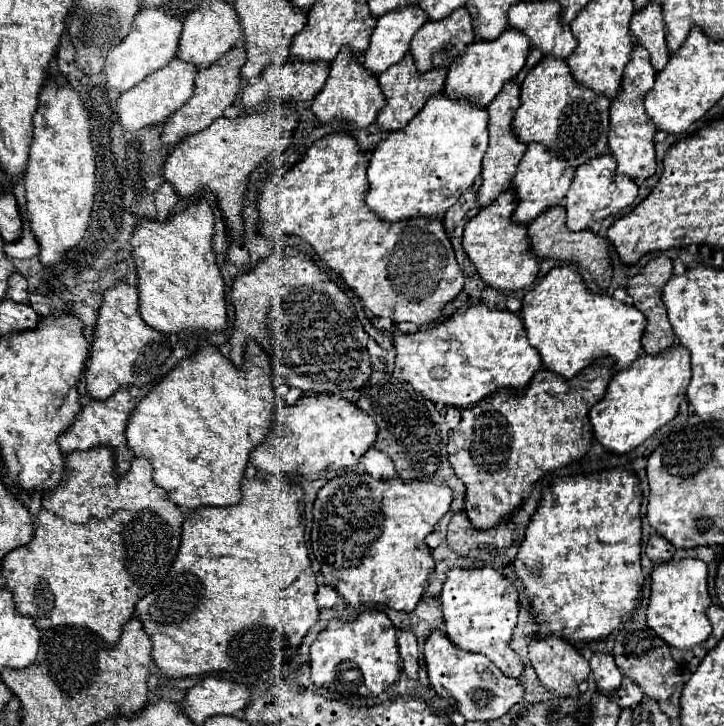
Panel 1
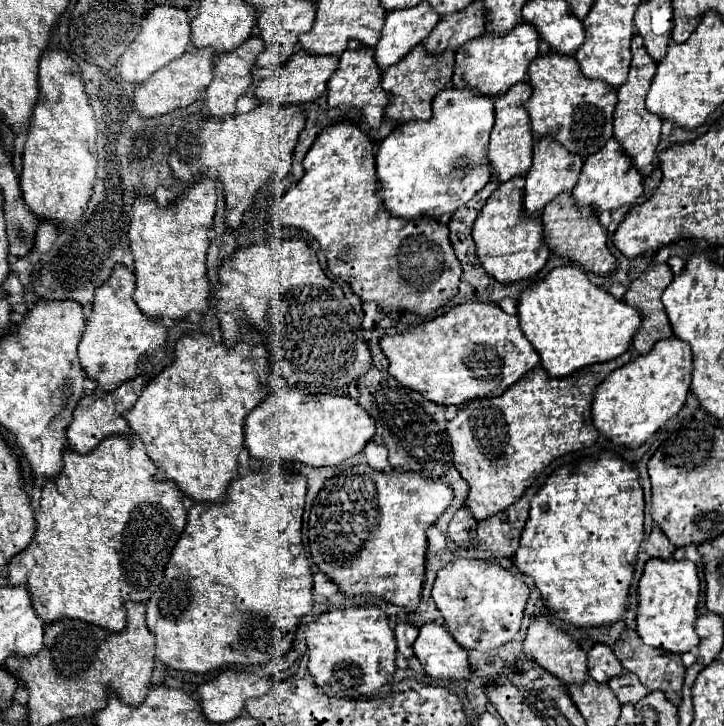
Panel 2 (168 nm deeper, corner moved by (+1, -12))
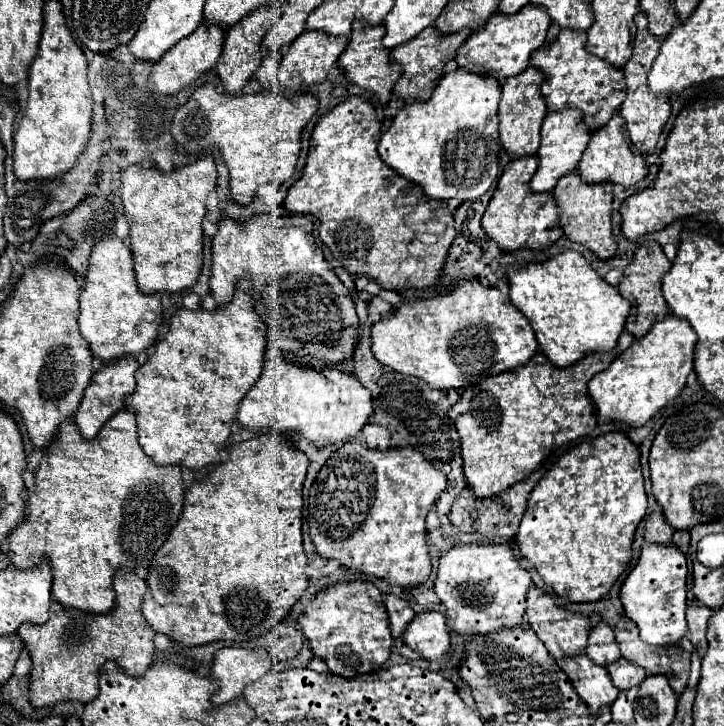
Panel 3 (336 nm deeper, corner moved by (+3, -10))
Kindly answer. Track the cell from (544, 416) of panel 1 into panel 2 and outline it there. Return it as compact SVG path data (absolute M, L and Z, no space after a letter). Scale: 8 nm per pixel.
M633 348L627 350L623 356L617 356L601 364L585 366L565 378L551 378L541 366L537 366L521 380L517 380L511 388L507 388L501 396L477 398L459 408L457 416L451 422L447 422L447 432L453 446L455 468L471 488L467 496L467 506L473 512L475 520L489 518L495 512L501 512L501 508L507 508L513 502L517 502L525 494L529 484L533 484L537 474L545 466L549 466L555 458L571 450L581 450L595 444L599 432L593 428L593 422L591 422L593 390L597 388L597 384L601 384L601 380L605 380L605 376L609 376L619 366L627 364L631 356L633 356Z

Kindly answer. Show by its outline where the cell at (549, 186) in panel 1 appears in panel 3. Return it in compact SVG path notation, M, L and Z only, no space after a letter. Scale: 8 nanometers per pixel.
M569 108L563 112L547 114L543 120L543 128L541 128L541 146L537 150L539 166L529 184L531 190L533 192L551 192L561 176L577 170L581 154L587 148L587 142L589 142L589 130L583 124L583 114L579 110Z

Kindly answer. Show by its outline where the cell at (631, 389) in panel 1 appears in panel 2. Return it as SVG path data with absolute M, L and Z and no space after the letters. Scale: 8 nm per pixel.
M675 336L659 340L651 352L635 356L625 366L613 370L593 392L593 426L619 446L637 448L661 424L671 420L685 404L691 386L691 346Z

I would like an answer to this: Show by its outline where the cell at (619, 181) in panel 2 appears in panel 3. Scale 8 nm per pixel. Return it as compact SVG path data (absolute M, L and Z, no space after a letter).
M615 114L601 130L597 130L591 140L587 150L583 152L583 158L579 162L577 172L581 174L583 180L587 180L589 184L599 184L599 182L609 182L613 186L623 186L623 188L633 188L637 184L643 182L643 178L647 176L647 164L643 160L643 156L639 154L639 150L635 150L635 146L629 140L627 128L623 124L623 118L619 114Z

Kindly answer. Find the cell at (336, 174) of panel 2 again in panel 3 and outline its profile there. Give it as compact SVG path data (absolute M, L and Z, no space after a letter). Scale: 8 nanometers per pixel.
M351 96L337 104L317 122L311 134L303 176L287 190L285 208L295 214L311 214L321 222L321 240L341 266L353 278L367 278L375 282L373 286L365 286L371 296L379 296L381 290L399 292L405 288L431 288L443 280L443 266L455 238L453 214L447 202L425 198L417 184L403 180L389 166L383 166L383 160L377 154L379 138L381 122L377 120L377 112L371 102L361 96Z

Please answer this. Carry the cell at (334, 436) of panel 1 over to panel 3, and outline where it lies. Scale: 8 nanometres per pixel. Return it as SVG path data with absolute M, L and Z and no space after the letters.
M271 342L265 350L261 378L241 400L237 420L243 428L253 432L281 428L305 438L317 448L341 448L347 440L361 432L371 414L371 392L363 388L357 378L351 378L335 368L323 368L321 372L315 372L305 366L289 364L287 356Z

